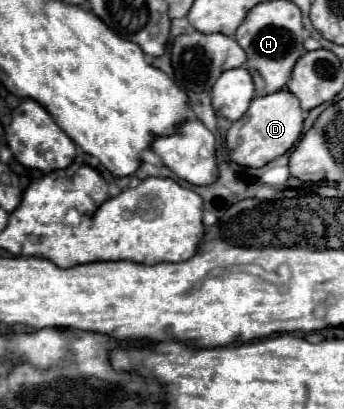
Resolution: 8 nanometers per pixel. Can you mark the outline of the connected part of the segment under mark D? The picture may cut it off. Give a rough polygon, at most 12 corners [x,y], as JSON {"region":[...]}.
{"region":[[288,89],[254,97],[228,129],[242,167],[300,141],[304,111]]}

